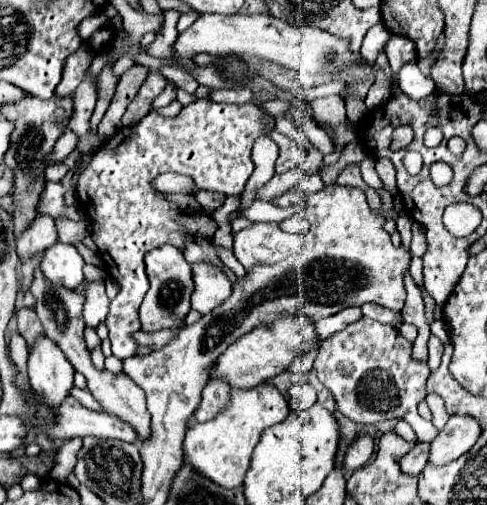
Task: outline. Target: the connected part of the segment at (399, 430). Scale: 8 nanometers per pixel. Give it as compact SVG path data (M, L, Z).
M403 419L398 421L394 430L399 436L401 436L404 440L408 442L414 442L417 439L417 436L412 427L410 427L410 425Z

